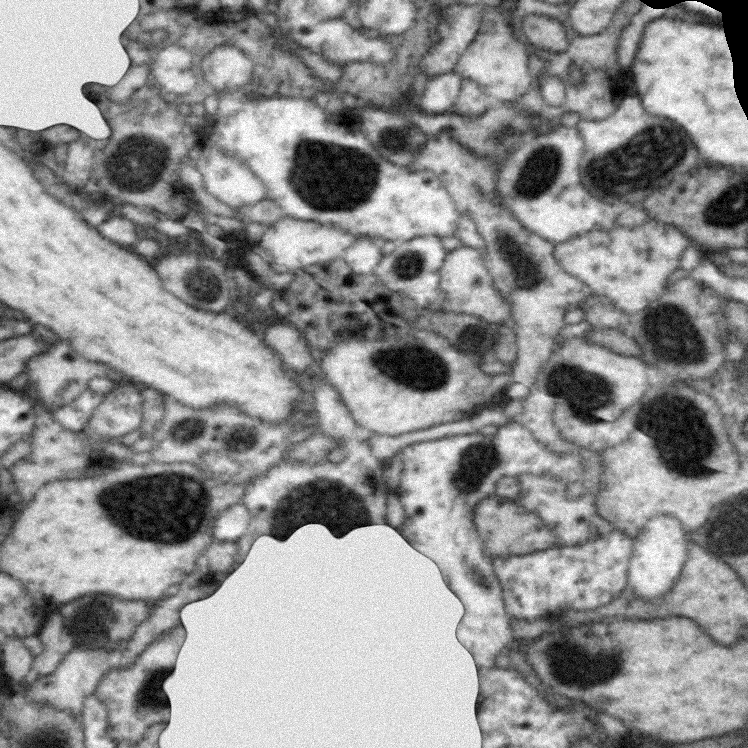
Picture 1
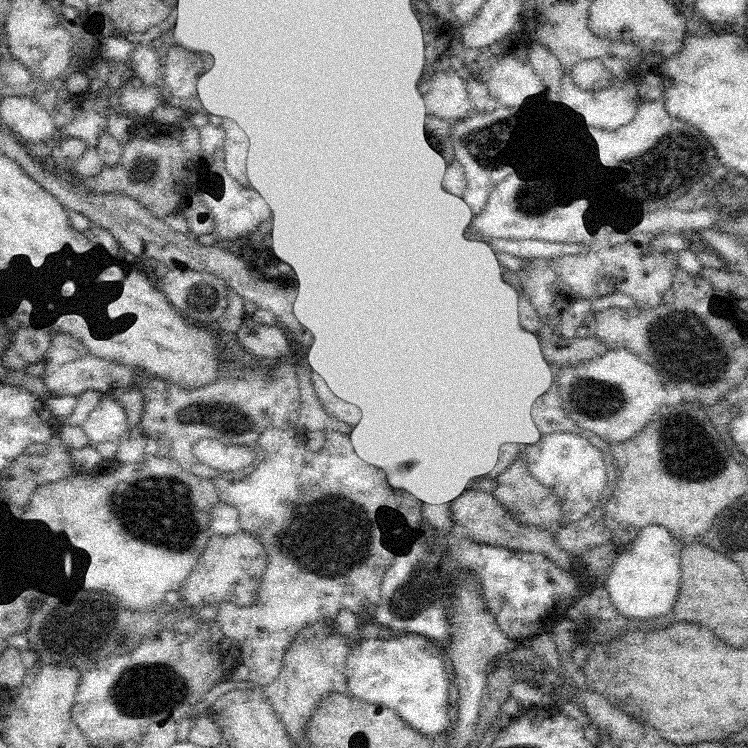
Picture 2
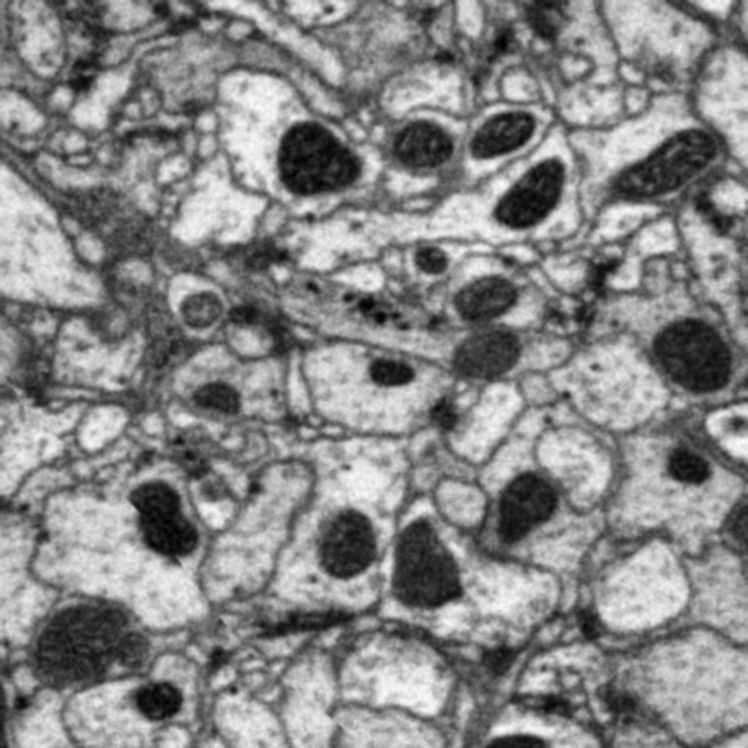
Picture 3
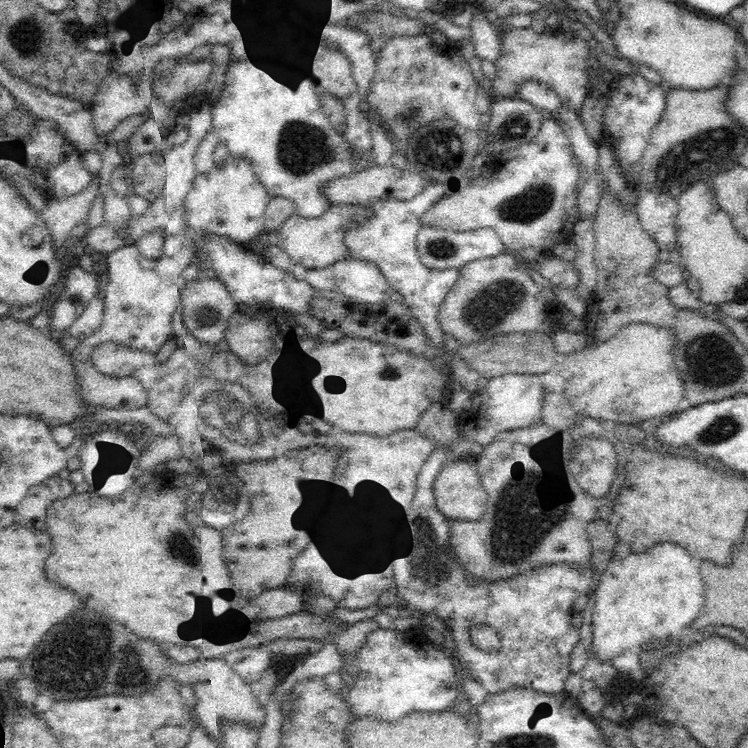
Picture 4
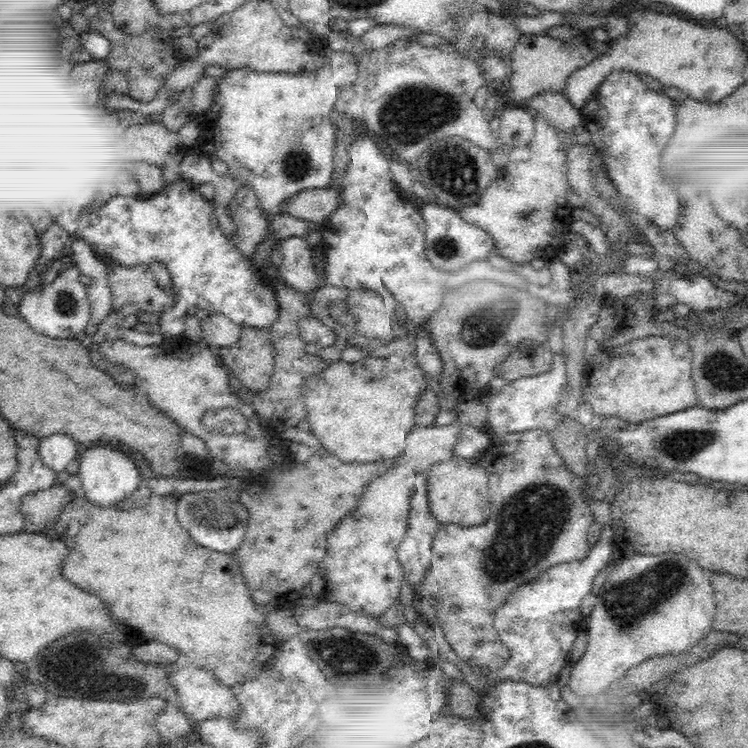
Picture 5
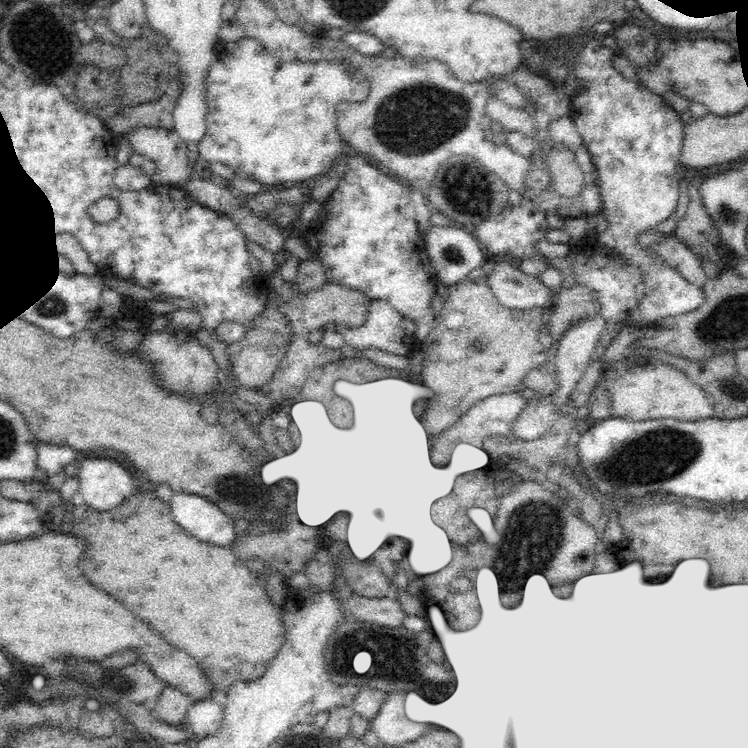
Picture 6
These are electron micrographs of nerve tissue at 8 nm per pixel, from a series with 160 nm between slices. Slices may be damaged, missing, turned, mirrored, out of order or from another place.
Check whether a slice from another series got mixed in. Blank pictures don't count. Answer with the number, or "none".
none

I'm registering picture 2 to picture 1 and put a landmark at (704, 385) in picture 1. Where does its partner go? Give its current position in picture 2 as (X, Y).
(713, 389)

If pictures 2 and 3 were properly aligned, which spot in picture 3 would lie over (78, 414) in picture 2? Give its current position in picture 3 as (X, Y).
(72, 408)

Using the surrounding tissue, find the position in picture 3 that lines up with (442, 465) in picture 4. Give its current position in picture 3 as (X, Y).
(438, 470)

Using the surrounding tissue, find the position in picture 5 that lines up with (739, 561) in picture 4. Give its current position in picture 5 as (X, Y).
(740, 564)

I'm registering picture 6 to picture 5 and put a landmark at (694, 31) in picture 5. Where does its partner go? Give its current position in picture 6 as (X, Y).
(695, 39)

